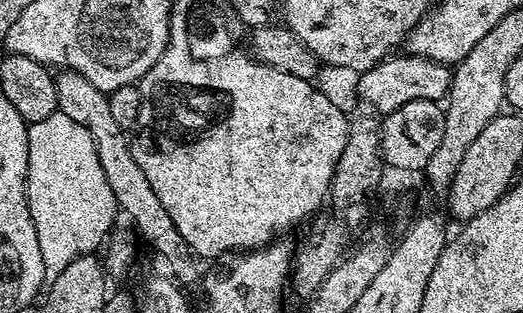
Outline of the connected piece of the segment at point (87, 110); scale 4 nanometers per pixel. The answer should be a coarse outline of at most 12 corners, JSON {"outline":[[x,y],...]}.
{"outline":[[69,67],[55,76],[58,112],[100,155],[119,210],[185,283],[195,258],[132,159],[109,96]]}

